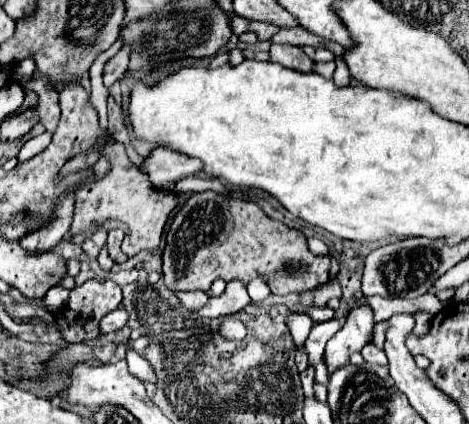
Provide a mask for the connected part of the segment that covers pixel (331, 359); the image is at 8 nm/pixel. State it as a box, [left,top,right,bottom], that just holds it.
[325,304,375,372]

